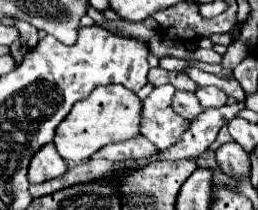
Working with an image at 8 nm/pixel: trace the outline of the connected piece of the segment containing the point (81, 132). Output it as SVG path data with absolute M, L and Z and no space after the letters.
M106 85L94 89L90 97L78 101L78 105L72 107L66 121L58 125L54 145L62 159L80 163L88 159L92 153L102 149L110 143L122 143L140 137L140 123L142 123L142 99L130 91L124 89L124 85Z

